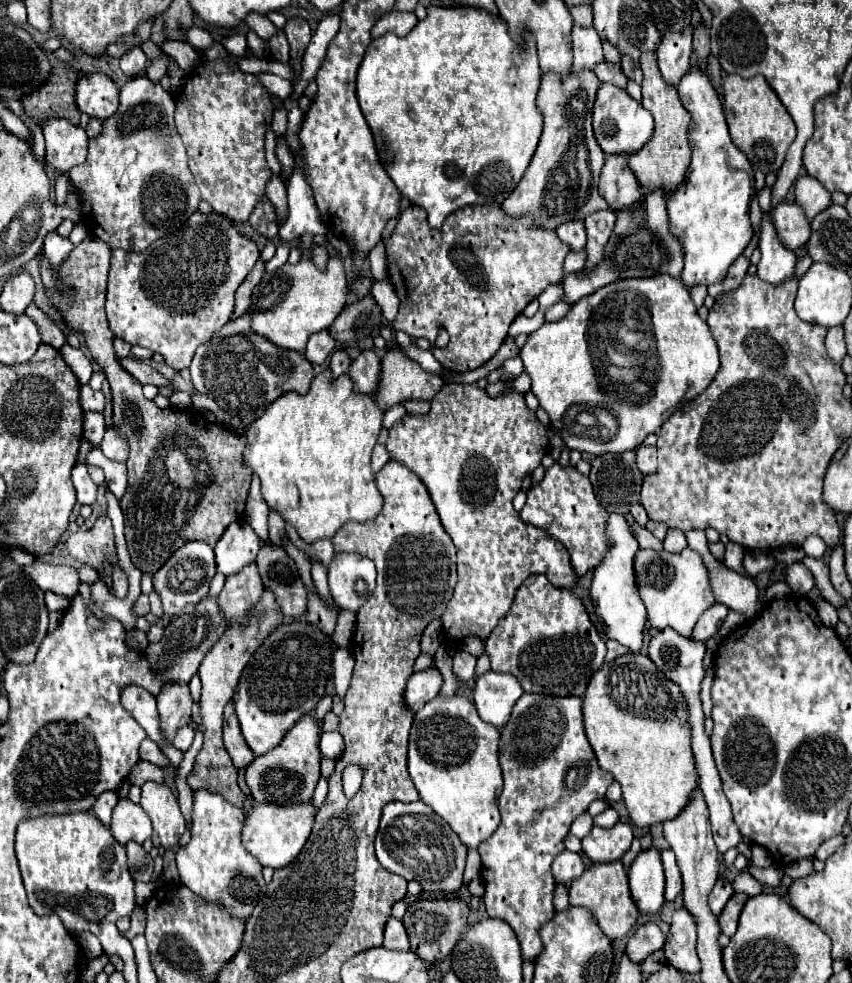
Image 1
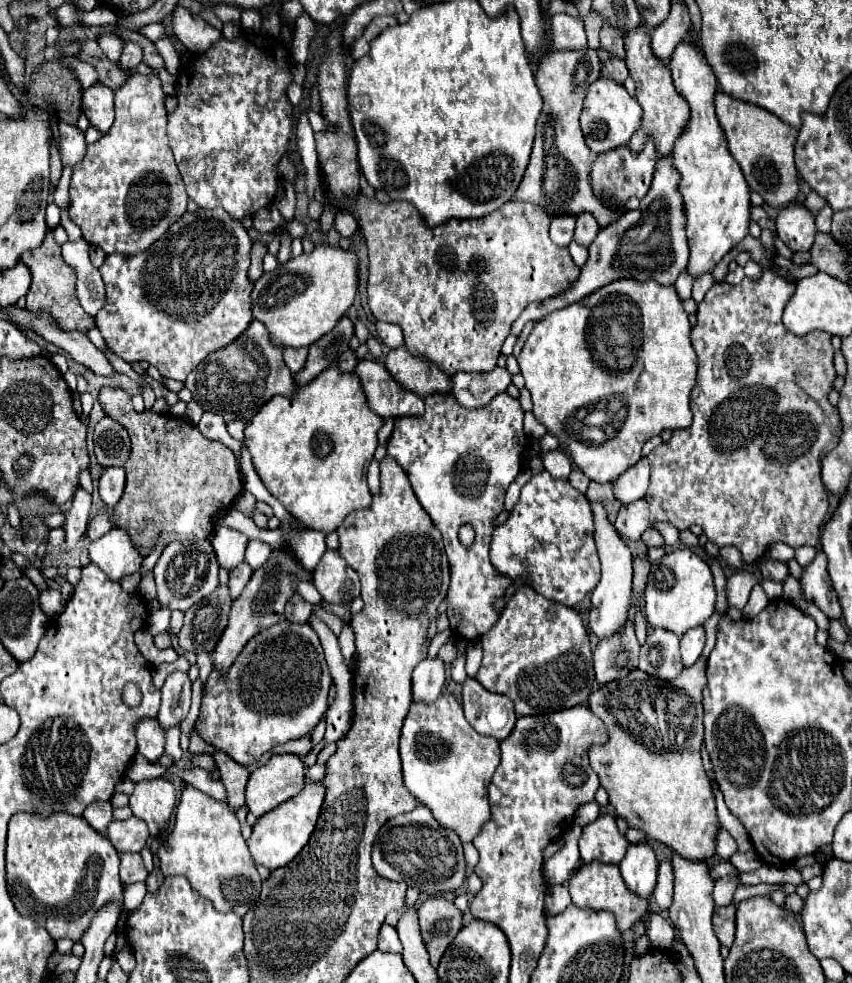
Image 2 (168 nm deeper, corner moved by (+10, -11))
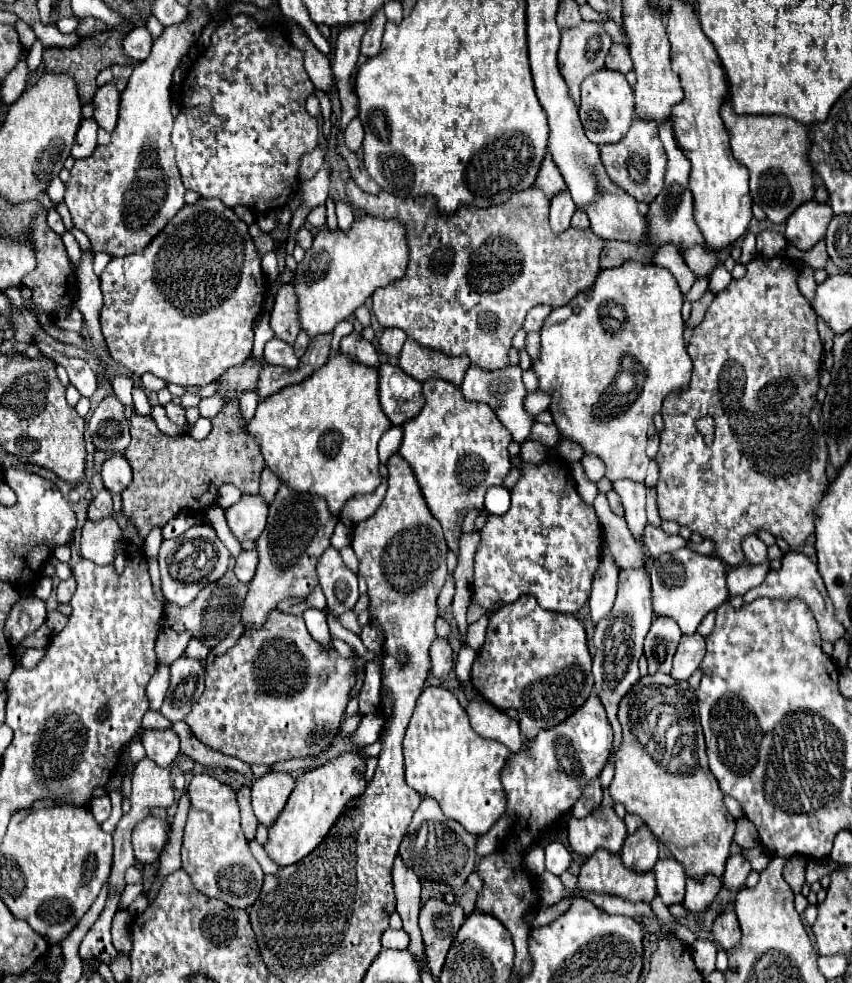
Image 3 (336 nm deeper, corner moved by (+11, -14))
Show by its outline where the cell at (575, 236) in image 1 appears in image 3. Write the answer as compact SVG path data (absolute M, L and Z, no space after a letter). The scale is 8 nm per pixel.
M561 192L561 194L555 194L551 198L551 214L549 214L549 222L551 222L551 228L555 232L563 232L571 226L571 216L575 212L575 202L571 200L571 194L569 192Z

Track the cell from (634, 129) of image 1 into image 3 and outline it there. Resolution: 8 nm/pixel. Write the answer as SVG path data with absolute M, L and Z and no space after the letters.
M603 68L603 70L589 74L583 80L579 116L581 116L581 122L583 122L585 134L593 144L603 146L603 144L619 142L623 138L623 134L627 134L629 126L633 124L633 110L635 110L633 90L631 90L631 86L627 84L627 80L621 72Z

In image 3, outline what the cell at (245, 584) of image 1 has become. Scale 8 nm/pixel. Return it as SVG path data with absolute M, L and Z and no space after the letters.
M243 550L239 556L237 556L237 564L235 564L235 576L241 580L241 582L251 582L255 570L257 570L257 550Z

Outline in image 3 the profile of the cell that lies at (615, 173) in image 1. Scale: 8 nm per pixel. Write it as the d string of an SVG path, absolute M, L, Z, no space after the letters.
M635 120L621 142L601 146L601 160L609 178L639 202L653 202L655 196L663 190L667 156L659 140L659 130L655 122Z

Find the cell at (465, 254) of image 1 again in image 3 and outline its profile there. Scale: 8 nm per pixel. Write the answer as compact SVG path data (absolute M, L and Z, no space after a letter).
M353 180L347 182L347 196L349 196L349 202L359 208L361 212L365 214L373 214L373 216L379 216L379 218L399 218L403 220L405 228L407 228L407 240L409 240L409 268L407 268L407 274L399 280L399 282L393 282L391 286L383 288L383 290L377 290L373 294L373 314L377 318L377 322L385 328L401 328L409 338L417 340L419 344L427 346L427 348L433 348L433 350L441 350L445 354L451 354L451 356L461 356L461 354L467 354L471 358L471 364L475 366L483 366L483 370L497 370L497 368L507 368L509 366L509 348L511 348L511 340L515 336L515 332L523 326L525 322L525 316L527 312L533 308L533 306L539 306L539 304L549 304L551 308L559 308L559 306L565 306L579 290L587 290L601 266L599 266L599 256L603 252L603 246L605 246L605 240L595 236L591 230L575 230L575 228L569 228L561 234L555 234L551 232L551 226L549 226L549 200L547 196L543 194L543 190L539 188L527 188L519 194L513 194L507 202L499 204L499 206L489 206L489 208L477 208L477 206L461 206L455 214L443 214L439 208L437 208L437 200L433 196L419 196L419 198L399 198L399 196L393 196L393 194L387 194L387 192L379 192L379 194L365 194Z

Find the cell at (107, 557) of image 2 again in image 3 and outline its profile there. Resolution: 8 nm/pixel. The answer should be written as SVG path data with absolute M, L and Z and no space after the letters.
M103 518L103 520L87 520L83 526L81 536L81 556L99 564L107 566L115 560L117 544L123 552L129 552L129 544L123 536L123 530L117 526L115 518Z

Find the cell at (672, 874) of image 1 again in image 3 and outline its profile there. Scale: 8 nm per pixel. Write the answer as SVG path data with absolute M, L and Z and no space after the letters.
M665 858L655 864L655 878L657 878L657 894L665 902L665 906L681 904L685 896L685 870L683 866L673 860Z

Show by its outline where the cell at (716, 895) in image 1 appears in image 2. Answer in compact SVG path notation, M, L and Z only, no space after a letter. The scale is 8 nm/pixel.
M722 877L714 883L714 893L712 895L714 895L716 907L732 903L732 895L736 891L736 885L738 885L738 877Z

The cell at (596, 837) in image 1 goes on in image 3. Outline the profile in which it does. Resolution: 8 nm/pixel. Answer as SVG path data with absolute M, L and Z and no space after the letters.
M605 806L595 808L585 818L569 818L567 828L569 828L569 844L581 856L591 856L597 848L607 848L609 852L617 854L621 850L621 846L623 846L625 836L627 836L625 822L615 814L613 808L605 808Z

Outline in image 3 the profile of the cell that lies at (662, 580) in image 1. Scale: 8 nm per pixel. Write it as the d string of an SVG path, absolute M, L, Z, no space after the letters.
M681 548L659 558L651 558L647 568L653 584L655 614L667 614L669 618L675 618L683 634L695 634L705 614L717 610L723 602L729 600L729 590L725 582L727 566L715 556L701 556L697 552Z

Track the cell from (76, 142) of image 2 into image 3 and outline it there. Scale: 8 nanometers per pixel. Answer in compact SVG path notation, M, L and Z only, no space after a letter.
M87 118L81 122L79 134L77 134L77 144L71 150L73 158L89 158L97 146L97 122L93 118Z

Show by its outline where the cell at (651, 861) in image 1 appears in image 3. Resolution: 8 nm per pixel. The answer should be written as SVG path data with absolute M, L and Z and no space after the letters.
M645 824L637 832L629 834L623 842L621 858L627 868L647 872L655 866L657 856L659 856L659 840Z

